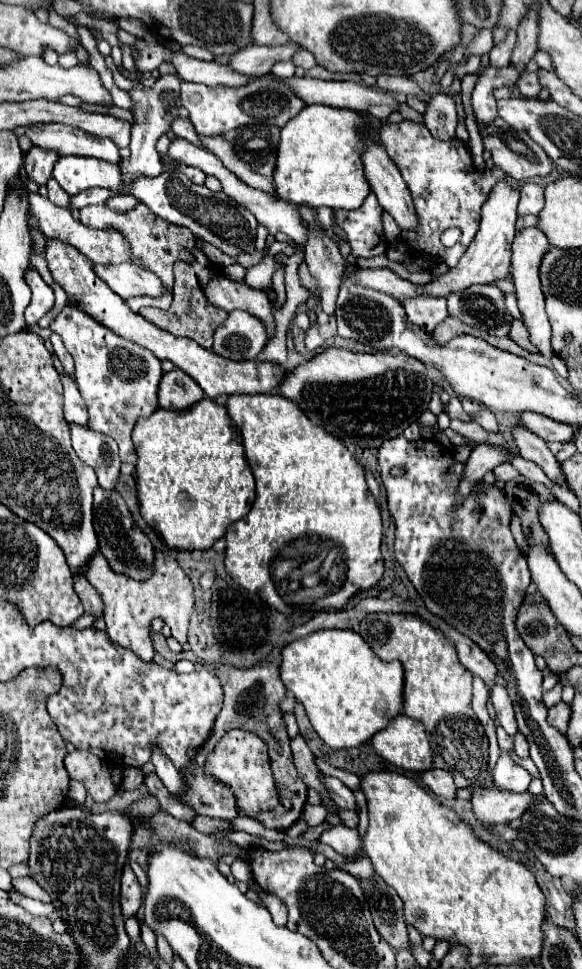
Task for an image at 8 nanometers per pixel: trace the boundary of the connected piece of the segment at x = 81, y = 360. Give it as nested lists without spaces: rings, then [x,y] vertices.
[[[64,308],[50,324],[76,364],[76,382],[82,398],[88,404],[90,428],[98,430],[118,442],[122,462],[136,464],[138,456],[132,444],[132,428],[140,416],[150,416],[158,410],[158,384],[162,378],[160,360],[144,350],[140,344],[126,340],[112,330],[100,326],[94,318],[88,318],[78,308]]]

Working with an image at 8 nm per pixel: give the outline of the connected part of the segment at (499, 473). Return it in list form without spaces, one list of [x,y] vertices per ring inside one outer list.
[[[508,462],[496,466],[496,468],[494,468],[494,474],[496,474],[498,480],[506,480],[506,482],[512,480],[512,478],[516,478],[516,476],[520,476],[520,472],[518,472],[512,464],[508,464]]]

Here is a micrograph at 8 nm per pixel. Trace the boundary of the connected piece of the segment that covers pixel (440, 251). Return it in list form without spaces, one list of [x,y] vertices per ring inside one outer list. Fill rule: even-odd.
[[[402,120],[398,124],[384,124],[380,128],[380,142],[384,144],[390,160],[398,166],[408,190],[412,192],[412,200],[416,206],[416,214],[420,218],[418,232],[402,232],[402,240],[412,248],[414,254],[426,252],[448,266],[456,266],[462,258],[464,250],[470,246],[476,230],[480,226],[480,208],[488,200],[488,194],[500,180],[508,180],[498,166],[486,168],[478,172],[468,146],[452,140],[436,140],[424,124],[416,124],[410,120]],[[446,228],[460,228],[462,236],[456,246],[446,248],[440,242],[440,234]]]

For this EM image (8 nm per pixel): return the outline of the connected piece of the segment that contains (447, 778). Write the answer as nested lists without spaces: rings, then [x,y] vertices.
[[[432,768],[422,774],[422,780],[430,786],[430,790],[440,798],[440,800],[452,800],[456,798],[458,788],[454,786],[454,778],[448,770],[442,768]]]

